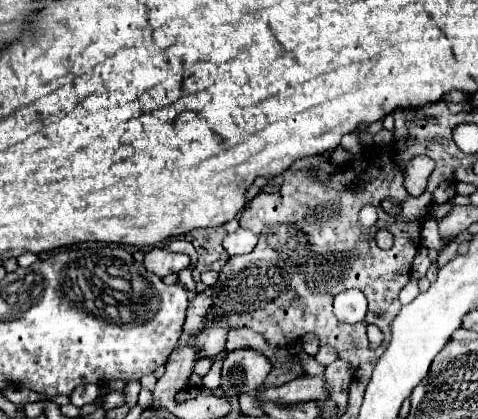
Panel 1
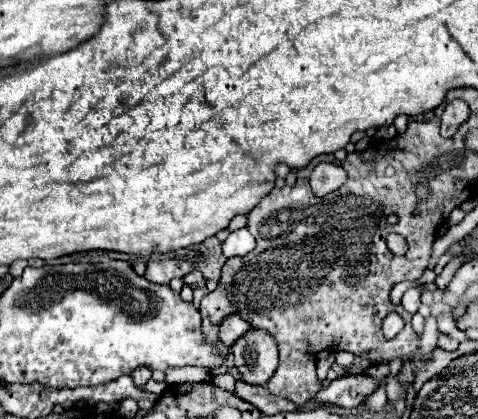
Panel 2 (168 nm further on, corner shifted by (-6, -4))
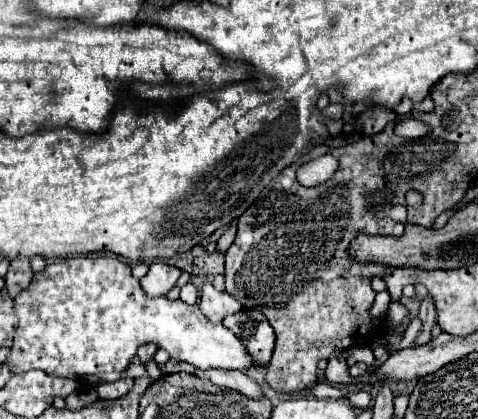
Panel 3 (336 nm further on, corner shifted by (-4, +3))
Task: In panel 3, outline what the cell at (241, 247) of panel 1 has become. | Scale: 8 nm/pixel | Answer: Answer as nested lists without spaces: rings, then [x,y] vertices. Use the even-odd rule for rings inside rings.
[[[232,223],[230,229],[228,229],[220,239],[218,239],[218,247],[216,247],[216,249],[218,249],[220,253],[226,253],[228,247],[234,243],[234,237],[236,237],[236,225]]]

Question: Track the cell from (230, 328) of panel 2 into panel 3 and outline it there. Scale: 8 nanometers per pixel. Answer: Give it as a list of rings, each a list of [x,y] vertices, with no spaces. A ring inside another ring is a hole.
[[[206,283],[200,295],[200,309],[212,323],[222,323],[224,317],[238,313],[242,307],[234,297],[224,291],[216,291],[212,283]]]

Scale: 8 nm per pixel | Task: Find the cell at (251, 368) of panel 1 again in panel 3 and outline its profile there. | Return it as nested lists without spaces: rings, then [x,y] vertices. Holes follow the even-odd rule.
[[[242,309],[240,313],[226,317],[222,323],[238,339],[242,339],[242,345],[250,351],[250,357],[256,361],[256,365],[268,365],[274,349],[274,331],[260,311]]]

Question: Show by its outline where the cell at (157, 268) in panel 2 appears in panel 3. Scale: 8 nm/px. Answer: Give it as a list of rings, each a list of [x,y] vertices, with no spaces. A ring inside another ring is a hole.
[[[156,261],[150,265],[148,273],[140,279],[140,283],[142,289],[148,293],[148,297],[158,297],[158,295],[166,295],[176,285],[180,275],[182,275],[180,269]]]

